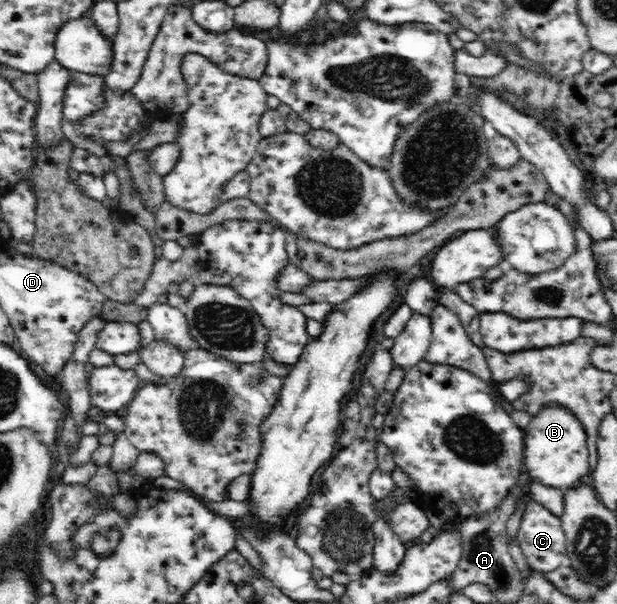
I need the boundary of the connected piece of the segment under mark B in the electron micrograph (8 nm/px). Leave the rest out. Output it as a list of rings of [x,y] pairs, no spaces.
[[[545,406],[539,414],[533,416],[531,425],[523,430],[526,434],[523,465],[533,482],[564,491],[589,479],[591,469],[586,434],[569,410]]]

